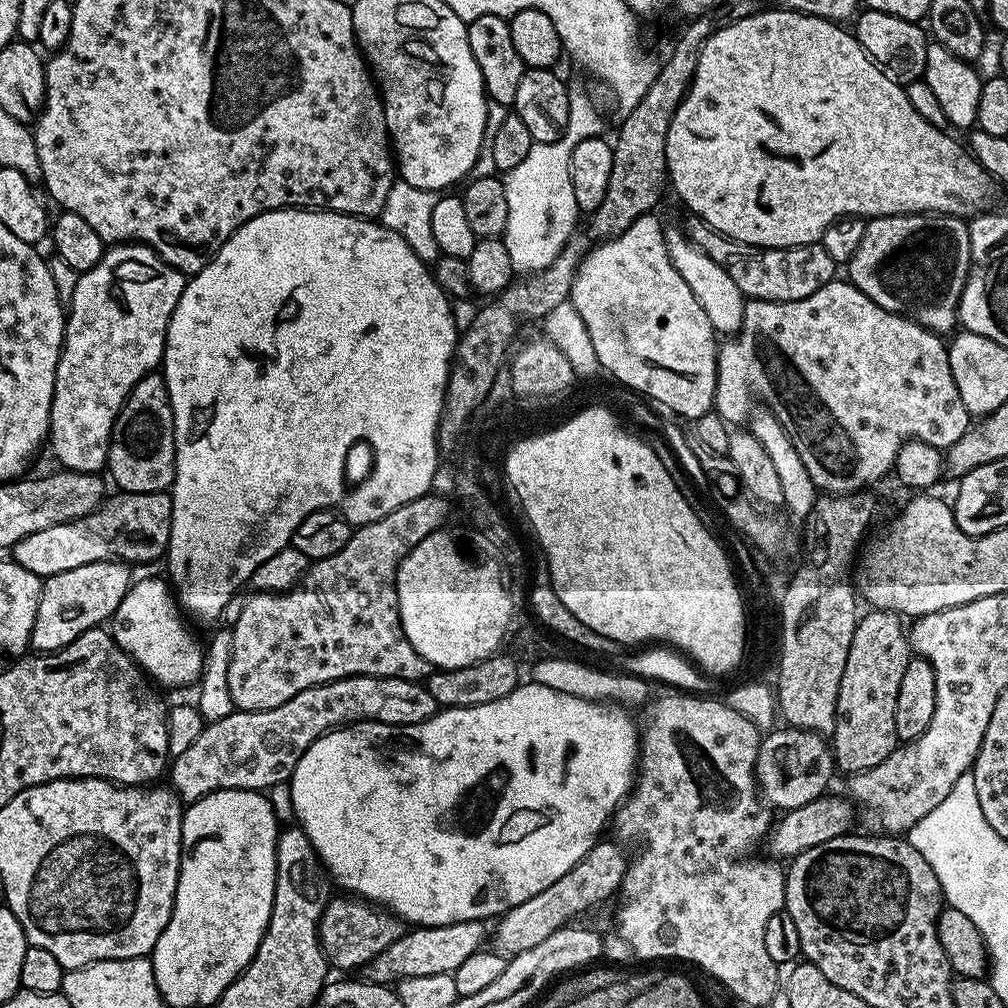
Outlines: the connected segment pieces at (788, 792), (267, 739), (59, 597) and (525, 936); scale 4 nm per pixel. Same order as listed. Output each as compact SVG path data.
M783 727L769 731L761 739L756 759L757 789L765 804L779 810L806 806L806 802L814 802L825 795L834 773L832 749L821 733L808 732L804 728Z
M347 676L344 680L331 680L329 684L317 684L315 688L300 691L289 702L283 703L274 710L258 712L233 711L220 721L205 723L198 738L182 754L171 761L170 787L181 801L201 800L206 794L217 792L220 788L239 790L269 790L275 784L291 781L296 761L325 732L333 728L365 720L377 720L379 724L417 724L430 718L438 710L434 694L423 683L414 680L403 680L393 676Z
M103 560L102 562L86 562L86 566L78 566L75 570L62 570L62 574L54 574L43 581L38 602L38 614L34 618L31 647L37 653L56 652L62 646L74 642L86 630L99 628L111 621L118 610L122 598L134 583L133 569L119 560Z
M607 838L601 839L587 852L577 864L570 866L558 882L546 886L542 894L534 894L534 898L526 898L518 906L514 906L495 921L496 944L495 951L511 958L522 950L531 950L538 942L550 938L554 930L571 925L575 916L591 910L595 904L600 904L610 896L615 897L620 891L620 883L628 869L629 853L619 848L619 843L611 844Z

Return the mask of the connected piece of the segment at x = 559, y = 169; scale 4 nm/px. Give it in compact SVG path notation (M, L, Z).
M573 87L568 97L570 118L564 136L549 144L535 143L526 158L503 177L510 218L506 218L502 239L506 250L510 250L512 271L516 274L546 270L577 231L578 209L574 186L570 182L570 158L578 142L600 136L602 130L600 116L591 98L582 89Z

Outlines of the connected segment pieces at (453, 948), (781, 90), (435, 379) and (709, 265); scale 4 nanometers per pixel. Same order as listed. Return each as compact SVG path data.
M485 921L454 922L450 926L413 927L406 930L394 942L394 946L386 946L378 958L374 958L366 966L367 979L375 984L391 985L406 978L419 978L425 974L452 974L470 958L470 954L481 951L484 944Z
M777 6L773 12L761 10L753 16L742 18L725 28L716 28L705 40L698 70L694 70L692 85L684 95L684 101L670 122L666 138L667 179L670 188L689 209L691 215L700 217L721 236L728 236L739 244L753 244L756 248L793 248L799 244L814 244L823 237L826 226L843 216L875 218L878 216L910 216L913 214L943 214L971 218L993 207L998 185L992 175L974 159L963 143L960 144L945 129L934 126L910 106L907 91L901 85L890 82L880 67L869 58L855 35L839 23L823 20L821 16L807 16Z
M279 208L273 212L263 212L254 218L250 218L216 251L211 262L185 283L182 294L178 298L178 306L170 318L170 326L166 330L162 375L166 382L166 390L168 391L170 406L174 414L174 434L176 435L176 477L170 489L172 497L172 525L170 526L170 542L166 553L169 572L167 575L170 577L171 587L174 589L174 595L181 609L189 617L197 616L200 620L217 619L219 621L223 617L228 603L237 595L236 591L243 584L247 585L251 581L254 570L258 570L258 566L262 566L262 562L266 562L266 558L274 558L274 554L278 554L282 549L291 545L294 530L298 530L298 526L306 517L315 514L315 512L332 510L337 507L336 503L344 496L344 467L348 464L348 455L351 454L352 447L359 440L365 440L372 447L372 452L376 455L376 461L372 464L372 473L344 500L342 515L349 524L359 526L370 522L378 522L378 518L386 518L386 514L398 510L398 506L406 506L406 502L410 502L414 498L429 495L437 460L439 459L438 433L440 430L440 415L444 412L444 395L448 385L448 372L452 368L452 354L456 350L456 341L458 339L458 329L455 326L455 318L453 316L453 305L448 293L440 289L440 284L436 281L433 269L427 263L421 261L406 240L396 234L394 230L384 228L380 222L372 218L344 216L340 212L322 212L307 208Z
M669 227L665 231L664 237L668 243L670 262L674 262L674 270L678 270L678 274L682 274L686 286L690 286L694 298L698 298L698 306L702 306L702 310L706 310L706 318L710 318L712 331L717 334L739 332L746 298L742 294L742 290L738 290L734 278L730 278L730 274L725 268L718 266L718 262L714 262L714 258L707 256L702 249L695 248L679 227Z

